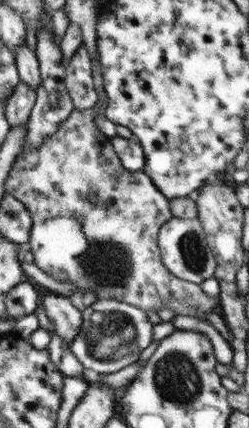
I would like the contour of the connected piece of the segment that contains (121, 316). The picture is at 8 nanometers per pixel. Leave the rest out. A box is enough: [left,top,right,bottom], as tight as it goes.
[69,298,154,375]

